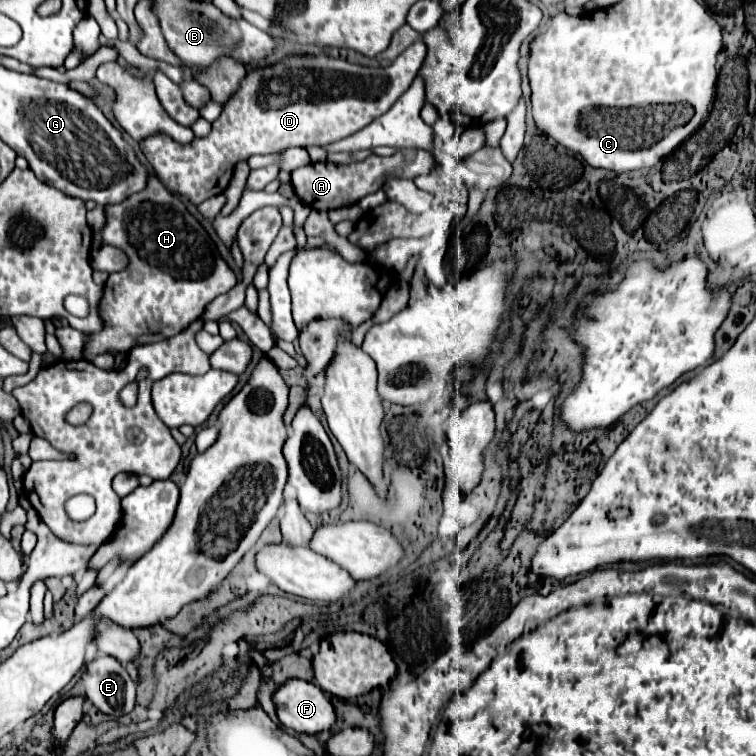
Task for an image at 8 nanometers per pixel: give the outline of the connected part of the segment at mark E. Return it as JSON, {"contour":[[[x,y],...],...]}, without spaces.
{"contour":[[[96,655],[82,673],[82,683],[86,687],[86,695],[90,703],[94,703],[106,715],[124,715],[134,709],[136,697],[136,683],[130,679],[126,667],[110,655]]]}

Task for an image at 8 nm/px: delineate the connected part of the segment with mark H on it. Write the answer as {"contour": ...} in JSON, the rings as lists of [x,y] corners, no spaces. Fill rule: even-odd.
{"contour":[[[148,173],[148,183],[142,191],[132,193],[120,203],[106,205],[104,213],[106,223],[100,231],[94,231],[94,235],[100,235],[104,245],[122,249],[128,255],[128,267],[124,271],[112,273],[104,285],[104,297],[100,301],[98,311],[104,327],[100,331],[88,333],[88,341],[84,345],[86,361],[92,361],[102,353],[108,353],[108,349],[120,349],[118,353],[126,353],[134,345],[158,343],[178,335],[192,321],[200,319],[204,307],[212,299],[216,299],[222,293],[228,293],[236,285],[236,275],[218,255],[212,239],[206,235],[200,223],[184,209],[184,203],[164,189],[164,185],[158,181],[154,173]]]}

